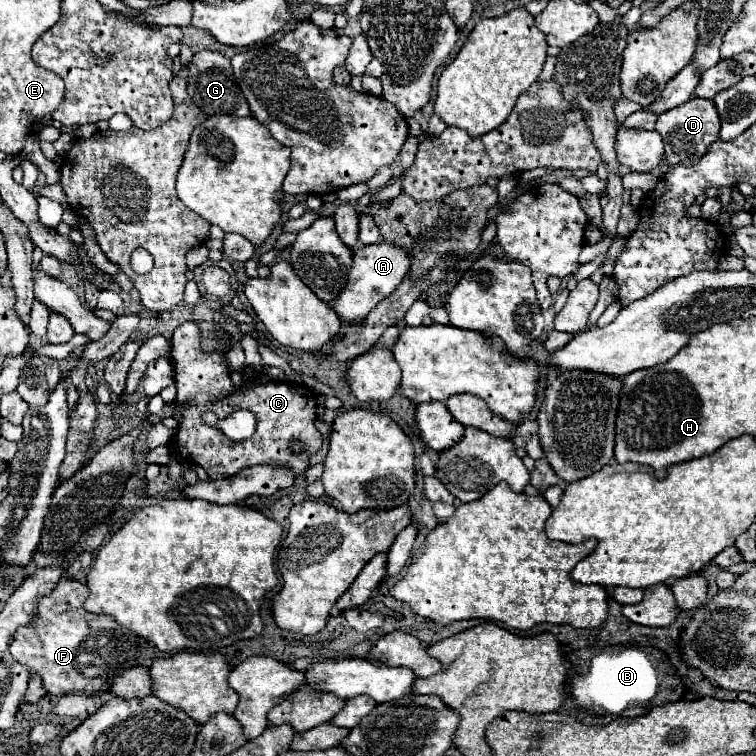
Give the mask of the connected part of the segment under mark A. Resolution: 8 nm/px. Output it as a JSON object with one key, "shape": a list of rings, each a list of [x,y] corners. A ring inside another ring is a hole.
{"shape":[[[386,241],[374,243],[374,245],[364,245],[358,247],[354,251],[354,265],[348,277],[348,283],[344,287],[344,291],[338,295],[336,301],[332,301],[332,309],[344,319],[344,321],[362,321],[368,311],[372,311],[372,307],[382,301],[384,297],[388,297],[390,293],[394,293],[394,289],[402,283],[402,279],[406,277],[408,269],[410,269],[410,255],[406,249],[398,247],[398,245],[390,245]]]}

